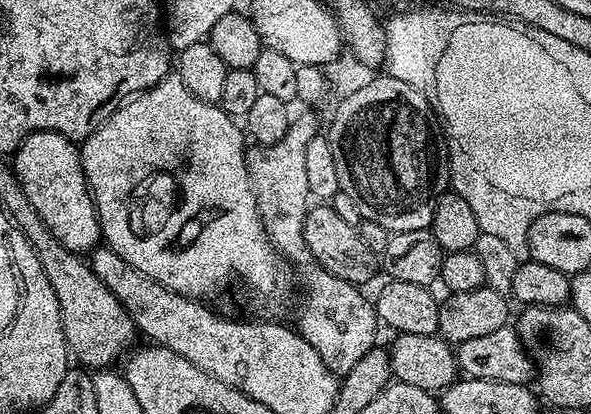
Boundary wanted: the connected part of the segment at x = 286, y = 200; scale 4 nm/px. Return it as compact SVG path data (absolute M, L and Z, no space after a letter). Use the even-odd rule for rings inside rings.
M303 115L299 119L298 116L285 133L285 137L281 137L281 141L268 147L255 145L248 150L247 172L251 178L251 188L255 194L255 204L259 210L259 216L271 244L284 259L292 264L307 263L303 267L303 304L299 307L299 324L297 324L299 336L305 341L309 341L309 345L313 345L313 349L317 349L317 353L321 353L321 361L325 361L325 365L334 375L342 377L349 373L349 369L353 369L353 365L357 365L357 361L361 361L361 357L365 357L365 353L369 353L372 347L376 346L377 320L372 300L368 296L366 299L359 292L362 290L356 284L341 281L341 277L333 277L333 273L329 273L318 263L312 261L309 249L305 245L303 222L309 210L309 176L305 174L305 145L309 141L313 141L316 134L317 127L315 127L314 117Z

